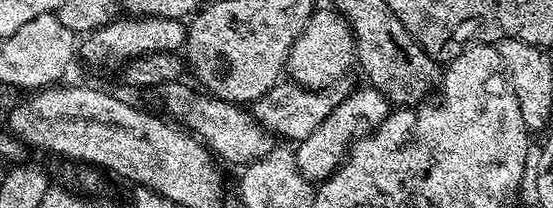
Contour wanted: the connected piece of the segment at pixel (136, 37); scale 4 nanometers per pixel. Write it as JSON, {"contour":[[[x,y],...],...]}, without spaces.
{"contour":[[[115,17],[103,27],[92,31],[82,40],[81,59],[91,67],[99,71],[111,71],[122,68],[133,59],[140,59],[142,55],[148,55],[154,51],[184,50],[187,41],[187,28],[184,20],[170,19],[169,17]]]}

